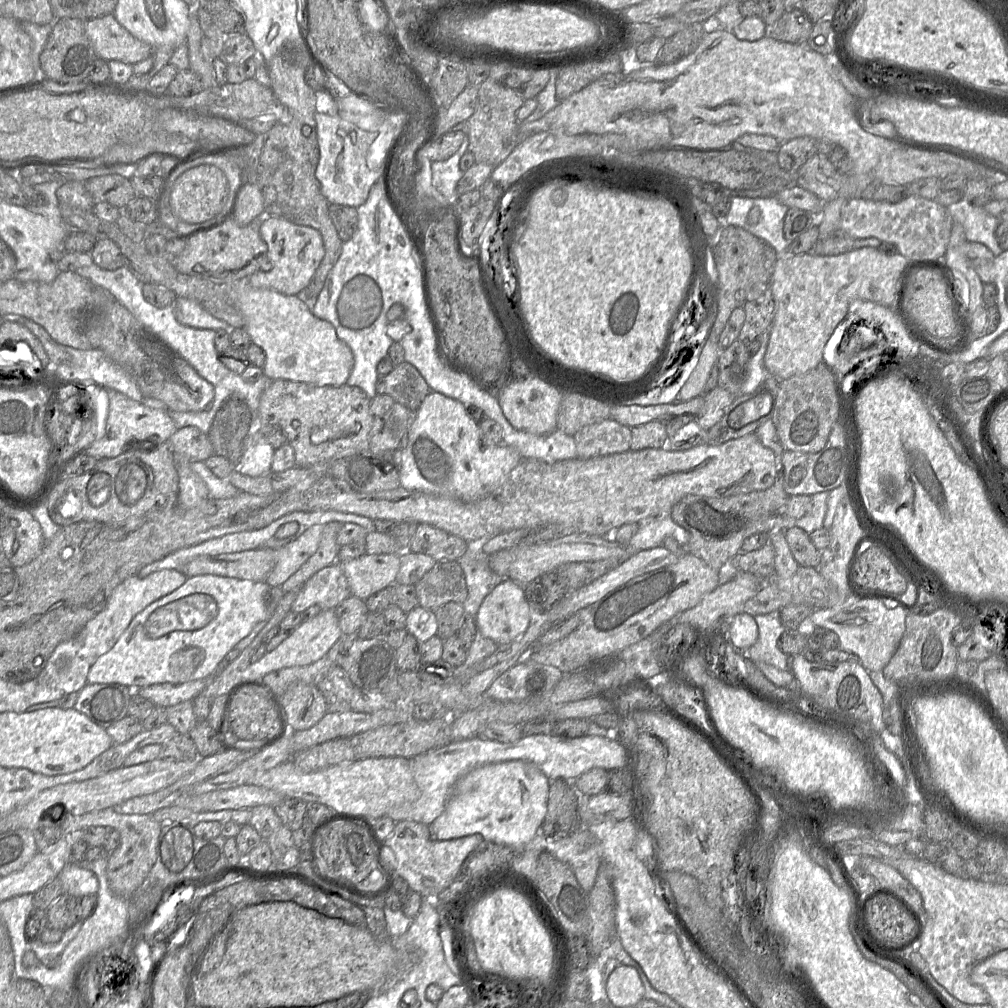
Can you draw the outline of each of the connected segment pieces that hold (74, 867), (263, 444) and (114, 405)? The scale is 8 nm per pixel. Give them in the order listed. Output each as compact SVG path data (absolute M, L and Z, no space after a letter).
M69 863L62 870L58 879L64 893L81 898L96 895L99 888L97 876L90 870L84 869L78 863Z
M254 429L248 436L248 447L236 471L250 477L270 472L274 451L275 449Z
M106 389L109 408L105 431L99 439L86 449L79 450L79 455L87 454L98 460L112 458L129 450L145 450L150 446L168 443L170 437L178 430L174 421L162 410L145 406L127 396Z

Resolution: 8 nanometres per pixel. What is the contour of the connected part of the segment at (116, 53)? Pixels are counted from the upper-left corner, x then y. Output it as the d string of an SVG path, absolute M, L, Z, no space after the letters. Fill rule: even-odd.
M113 14L85 20L86 35L98 58L133 65L148 58L154 48L134 37Z

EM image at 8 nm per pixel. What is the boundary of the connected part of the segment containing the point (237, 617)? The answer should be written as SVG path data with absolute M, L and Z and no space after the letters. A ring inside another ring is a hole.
M217 575L189 577L179 588L139 612L116 644L91 666L87 684L118 684L139 690L155 684L182 684L207 679L225 655L246 637L253 627L268 620L267 596L270 586Z

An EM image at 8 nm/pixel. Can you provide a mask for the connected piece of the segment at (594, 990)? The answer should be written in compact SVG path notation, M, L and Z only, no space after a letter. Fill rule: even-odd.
M606 947L587 966L585 972L590 984L590 1005L593 1002L610 1002L606 983L611 972L619 965L625 964L620 964L612 948Z

